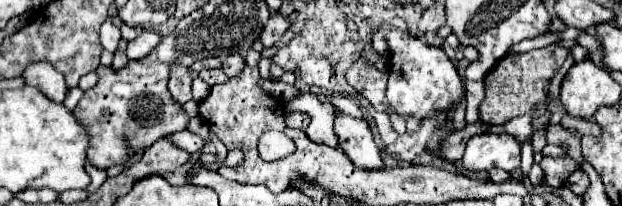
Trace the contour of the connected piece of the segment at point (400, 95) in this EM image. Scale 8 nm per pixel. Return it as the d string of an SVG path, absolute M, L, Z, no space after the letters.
M392 31L386 39L392 51L386 89L386 97L390 103L388 113L396 111L404 119L414 117L422 121L428 117L436 117L438 113L448 113L462 103L466 95L464 79L458 75L456 67L440 47L424 45L420 39L404 31Z

